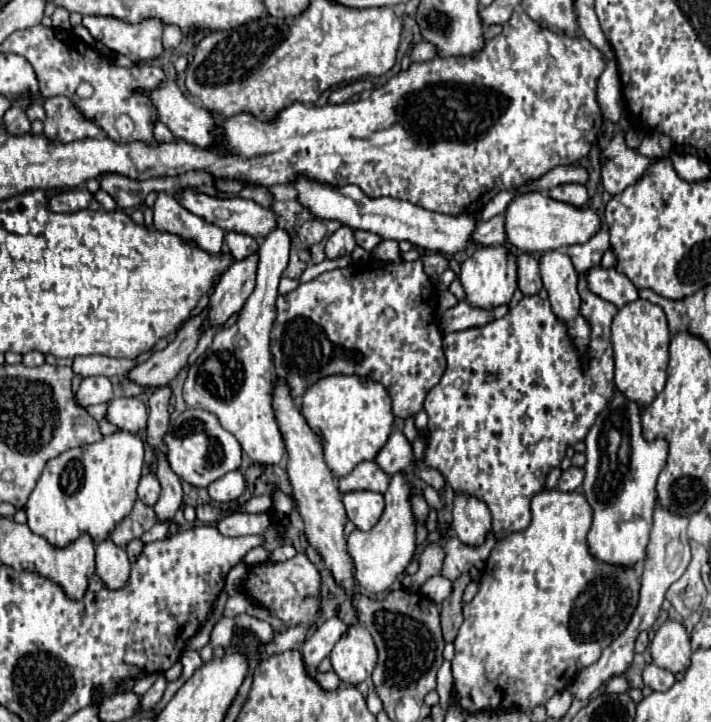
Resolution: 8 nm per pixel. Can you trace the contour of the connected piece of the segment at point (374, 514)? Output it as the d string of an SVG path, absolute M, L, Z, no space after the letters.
M370 490L346 492L342 496L348 518L356 524L358 530L370 530L384 512L384 496Z

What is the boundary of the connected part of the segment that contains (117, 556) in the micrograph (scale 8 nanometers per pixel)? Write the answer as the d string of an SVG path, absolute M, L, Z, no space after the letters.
M102 540L96 546L96 574L110 590L126 586L130 578L130 560L126 550L122 550L110 540Z

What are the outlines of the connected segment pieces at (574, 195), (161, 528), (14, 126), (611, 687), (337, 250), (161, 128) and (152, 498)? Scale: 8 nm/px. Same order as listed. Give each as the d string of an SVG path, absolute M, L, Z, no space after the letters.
M562 184L562 186L552 188L548 194L554 200L568 202L574 206L586 206L588 204L588 192L586 192L586 186L582 186L582 184Z
M170 520L156 522L156 524L142 536L142 542L144 542L144 544L150 544L150 542L158 542L158 540L166 538L166 536L168 536L168 528L170 528Z
M28 98L14 100L14 106L4 114L2 122L10 134L28 134L30 132L30 120L26 118L26 106L30 104Z
M614 676L606 684L606 692L624 692L624 690L630 690L630 682L624 676Z
M340 226L340 228L326 240L324 252L326 252L326 258L328 258L328 260L334 260L334 258L340 258L340 256L352 254L354 248L356 248L356 240L354 240L352 228Z
M162 122L154 124L154 138L156 138L156 142L176 142L176 136Z
M152 472L144 474L140 478L140 484L138 484L138 498L142 502L146 502L148 506L154 506L158 496L160 496L160 482L158 482L158 478Z

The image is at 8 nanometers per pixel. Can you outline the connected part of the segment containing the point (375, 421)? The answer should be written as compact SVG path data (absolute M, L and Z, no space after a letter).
M328 376L310 386L304 394L304 404L302 404L302 416L306 418L308 426L322 436L322 448L324 448L324 460L328 468L332 470L334 476L342 478L350 474L350 470L364 462L364 460L374 460L380 448L386 444L390 432L392 432L392 400L386 392L386 388L380 382L364 380L360 376Z

